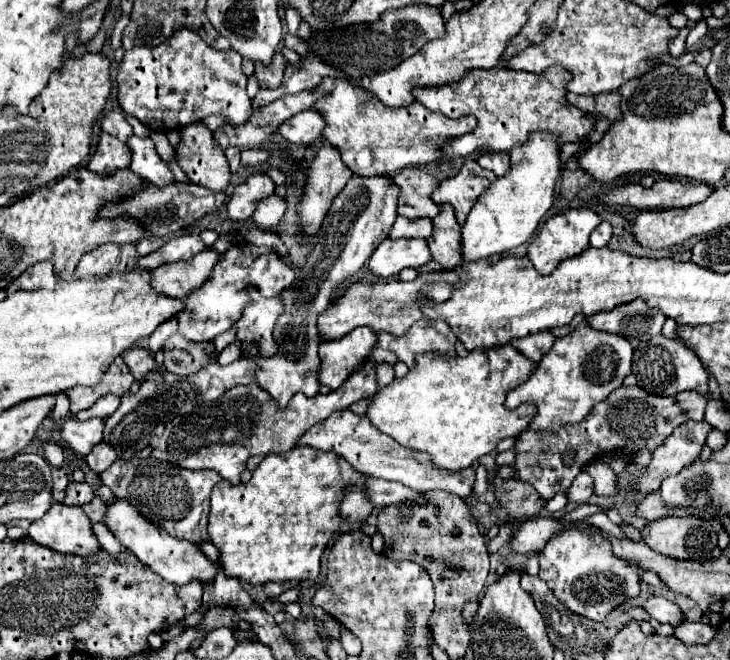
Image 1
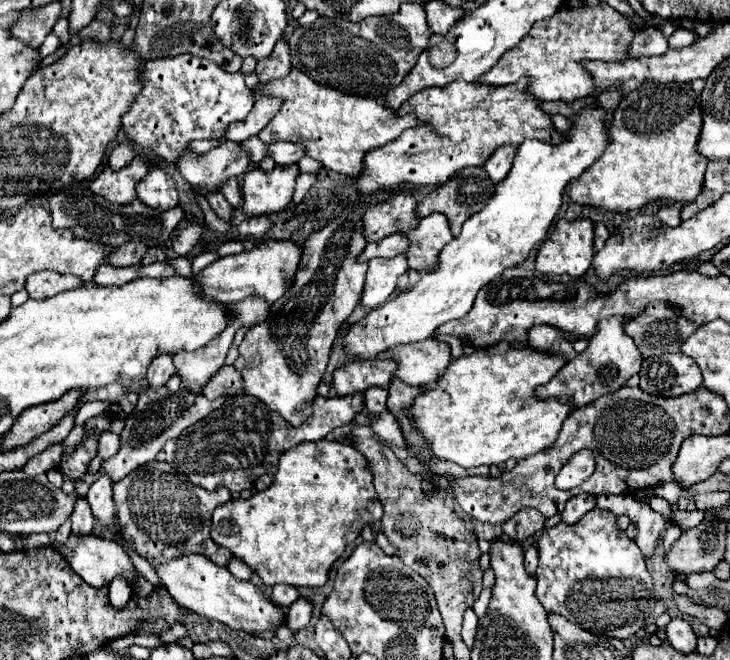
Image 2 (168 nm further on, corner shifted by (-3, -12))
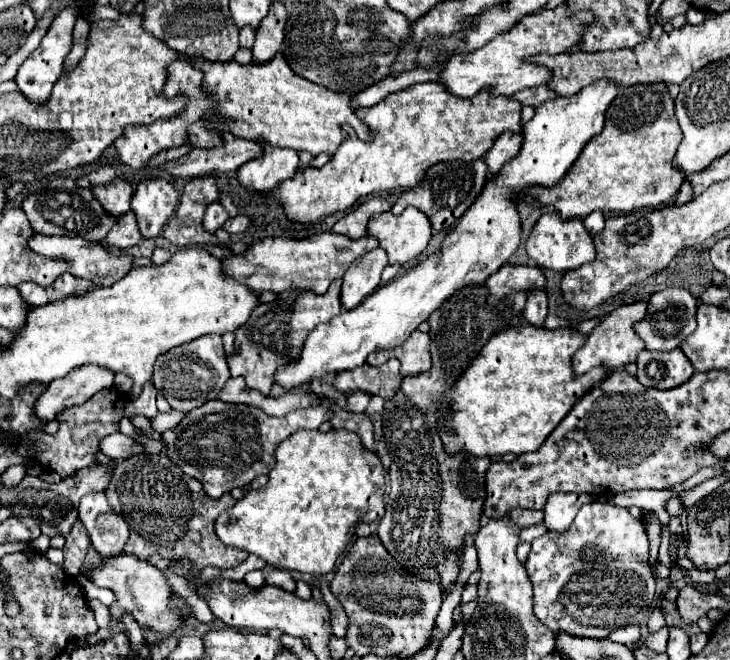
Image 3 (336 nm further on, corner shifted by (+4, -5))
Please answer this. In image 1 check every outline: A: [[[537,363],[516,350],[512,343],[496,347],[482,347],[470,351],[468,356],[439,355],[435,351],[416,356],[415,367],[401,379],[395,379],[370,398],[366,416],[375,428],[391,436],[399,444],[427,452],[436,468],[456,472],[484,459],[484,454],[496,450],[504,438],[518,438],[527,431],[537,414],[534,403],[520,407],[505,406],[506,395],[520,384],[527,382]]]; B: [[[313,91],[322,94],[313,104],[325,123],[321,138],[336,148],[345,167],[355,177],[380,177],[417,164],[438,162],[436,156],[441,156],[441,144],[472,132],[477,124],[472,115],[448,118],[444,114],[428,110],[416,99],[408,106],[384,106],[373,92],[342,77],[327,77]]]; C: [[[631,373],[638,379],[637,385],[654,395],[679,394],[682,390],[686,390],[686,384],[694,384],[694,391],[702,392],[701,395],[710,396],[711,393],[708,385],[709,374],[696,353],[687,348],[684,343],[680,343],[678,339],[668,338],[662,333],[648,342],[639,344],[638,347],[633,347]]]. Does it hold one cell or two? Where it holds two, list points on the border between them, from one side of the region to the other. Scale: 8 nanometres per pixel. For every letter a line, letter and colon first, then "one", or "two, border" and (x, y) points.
A: one
B: one
C: one

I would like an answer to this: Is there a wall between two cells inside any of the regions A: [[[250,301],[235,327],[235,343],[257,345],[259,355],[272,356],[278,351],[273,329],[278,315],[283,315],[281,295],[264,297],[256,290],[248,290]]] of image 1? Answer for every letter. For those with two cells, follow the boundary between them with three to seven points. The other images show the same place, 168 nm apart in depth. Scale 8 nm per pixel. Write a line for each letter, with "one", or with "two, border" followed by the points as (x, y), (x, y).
A: one

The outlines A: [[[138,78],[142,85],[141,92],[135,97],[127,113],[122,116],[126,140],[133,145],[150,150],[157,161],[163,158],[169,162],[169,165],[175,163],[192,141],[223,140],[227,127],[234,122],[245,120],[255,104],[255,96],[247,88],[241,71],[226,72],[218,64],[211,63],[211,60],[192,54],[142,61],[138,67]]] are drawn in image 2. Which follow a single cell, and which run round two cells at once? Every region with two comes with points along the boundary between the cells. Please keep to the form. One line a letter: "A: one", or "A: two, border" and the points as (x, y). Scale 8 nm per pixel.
A: one

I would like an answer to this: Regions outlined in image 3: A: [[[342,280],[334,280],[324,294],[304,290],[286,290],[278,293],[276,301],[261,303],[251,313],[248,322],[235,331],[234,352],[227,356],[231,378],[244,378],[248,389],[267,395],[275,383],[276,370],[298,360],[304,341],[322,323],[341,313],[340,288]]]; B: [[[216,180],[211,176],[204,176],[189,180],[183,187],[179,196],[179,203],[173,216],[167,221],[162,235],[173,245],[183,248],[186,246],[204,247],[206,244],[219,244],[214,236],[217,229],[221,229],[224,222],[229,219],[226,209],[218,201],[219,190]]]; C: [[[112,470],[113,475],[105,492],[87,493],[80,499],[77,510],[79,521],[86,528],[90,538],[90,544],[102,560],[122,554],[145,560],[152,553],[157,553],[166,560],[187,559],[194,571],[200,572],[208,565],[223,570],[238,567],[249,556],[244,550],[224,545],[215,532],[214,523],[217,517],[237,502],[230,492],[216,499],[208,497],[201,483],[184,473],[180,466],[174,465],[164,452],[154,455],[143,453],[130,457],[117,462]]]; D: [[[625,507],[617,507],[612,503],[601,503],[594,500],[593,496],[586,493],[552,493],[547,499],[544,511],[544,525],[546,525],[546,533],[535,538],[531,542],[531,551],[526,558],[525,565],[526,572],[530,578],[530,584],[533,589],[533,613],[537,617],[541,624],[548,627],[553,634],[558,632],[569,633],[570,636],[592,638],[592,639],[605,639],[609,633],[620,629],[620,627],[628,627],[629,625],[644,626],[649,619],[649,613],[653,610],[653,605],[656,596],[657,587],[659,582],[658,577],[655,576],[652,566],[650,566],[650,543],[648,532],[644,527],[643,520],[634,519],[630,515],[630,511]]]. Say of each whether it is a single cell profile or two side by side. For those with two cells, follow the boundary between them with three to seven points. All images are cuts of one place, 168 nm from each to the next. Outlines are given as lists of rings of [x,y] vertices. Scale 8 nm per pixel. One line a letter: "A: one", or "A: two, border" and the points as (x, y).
A: one
B: two, border (217, 201), (211, 202), (208, 205), (203, 212), (201, 220), (201, 225), (213, 234)
C: two, border (105, 492), (107, 503), (123, 519), (128, 527), (129, 534), (123, 546), (125, 553)
D: two, border (593, 499), (577, 511), (567, 529), (562, 532), (548, 531)

